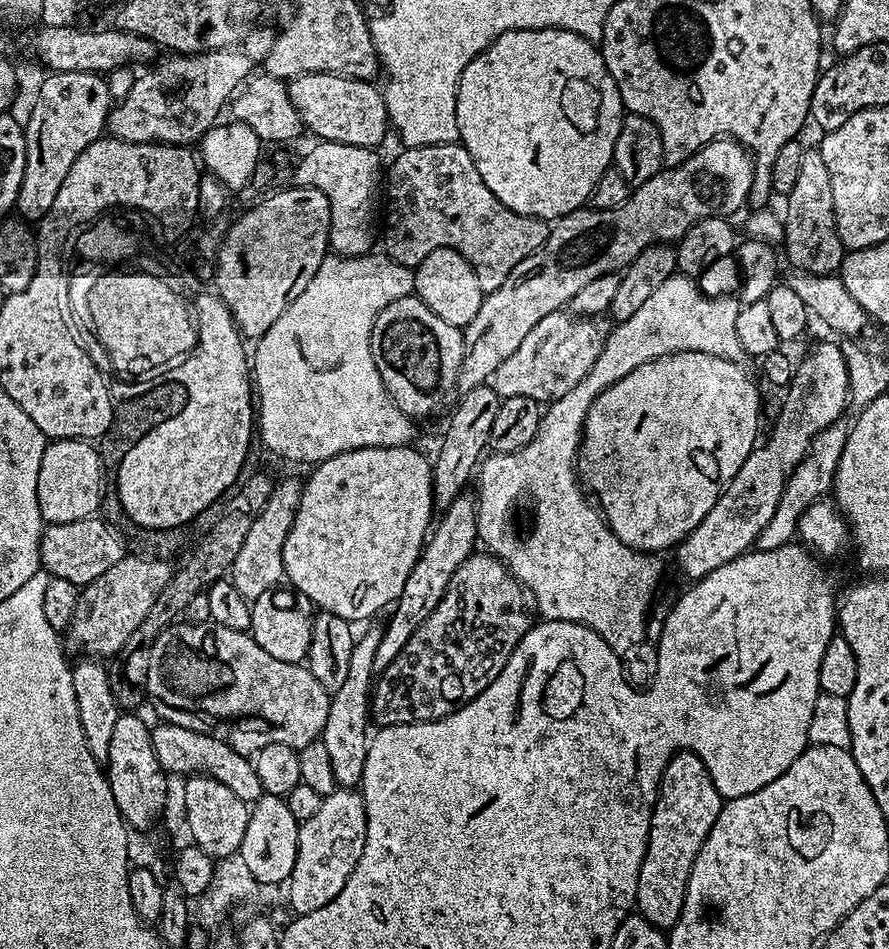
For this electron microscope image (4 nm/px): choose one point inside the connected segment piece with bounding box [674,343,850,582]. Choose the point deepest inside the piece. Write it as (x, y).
(821, 379)

